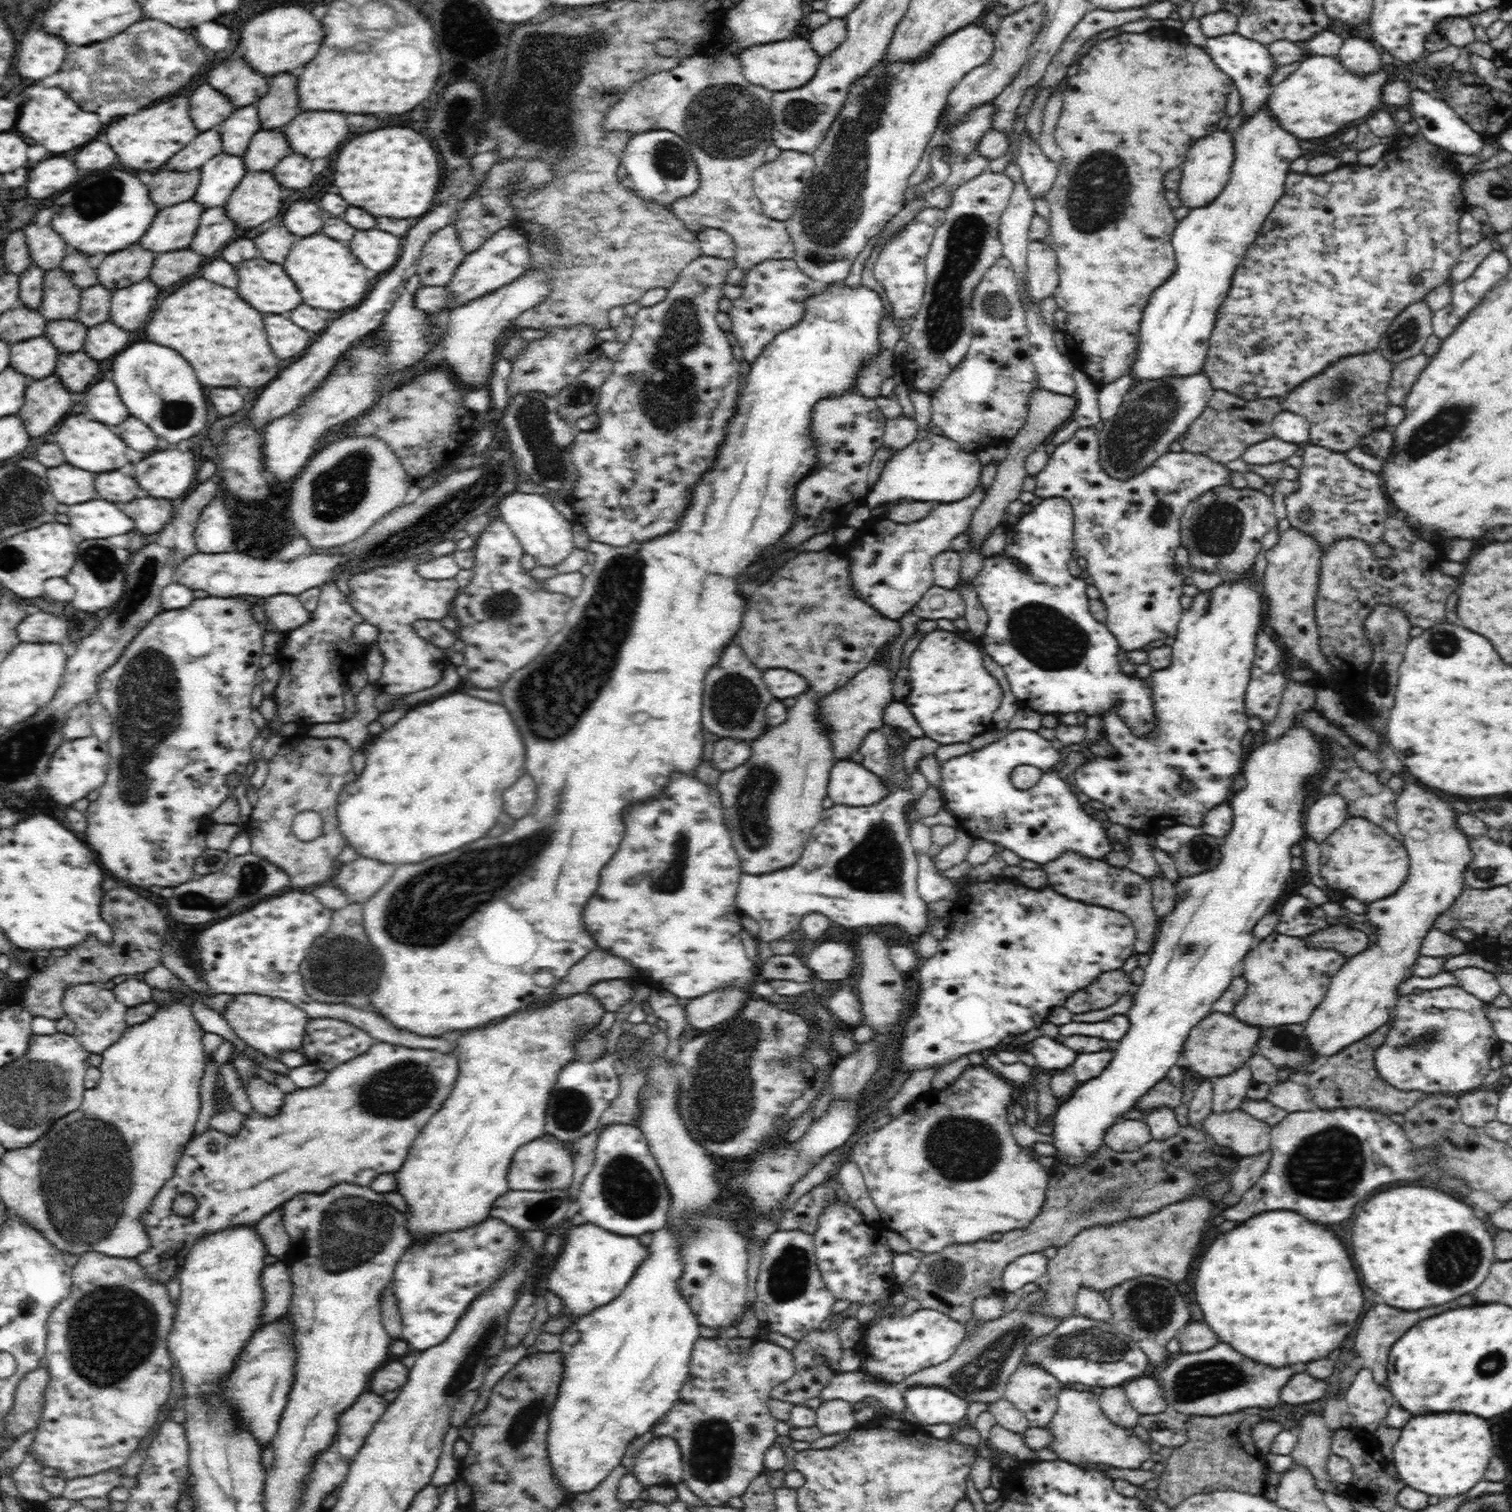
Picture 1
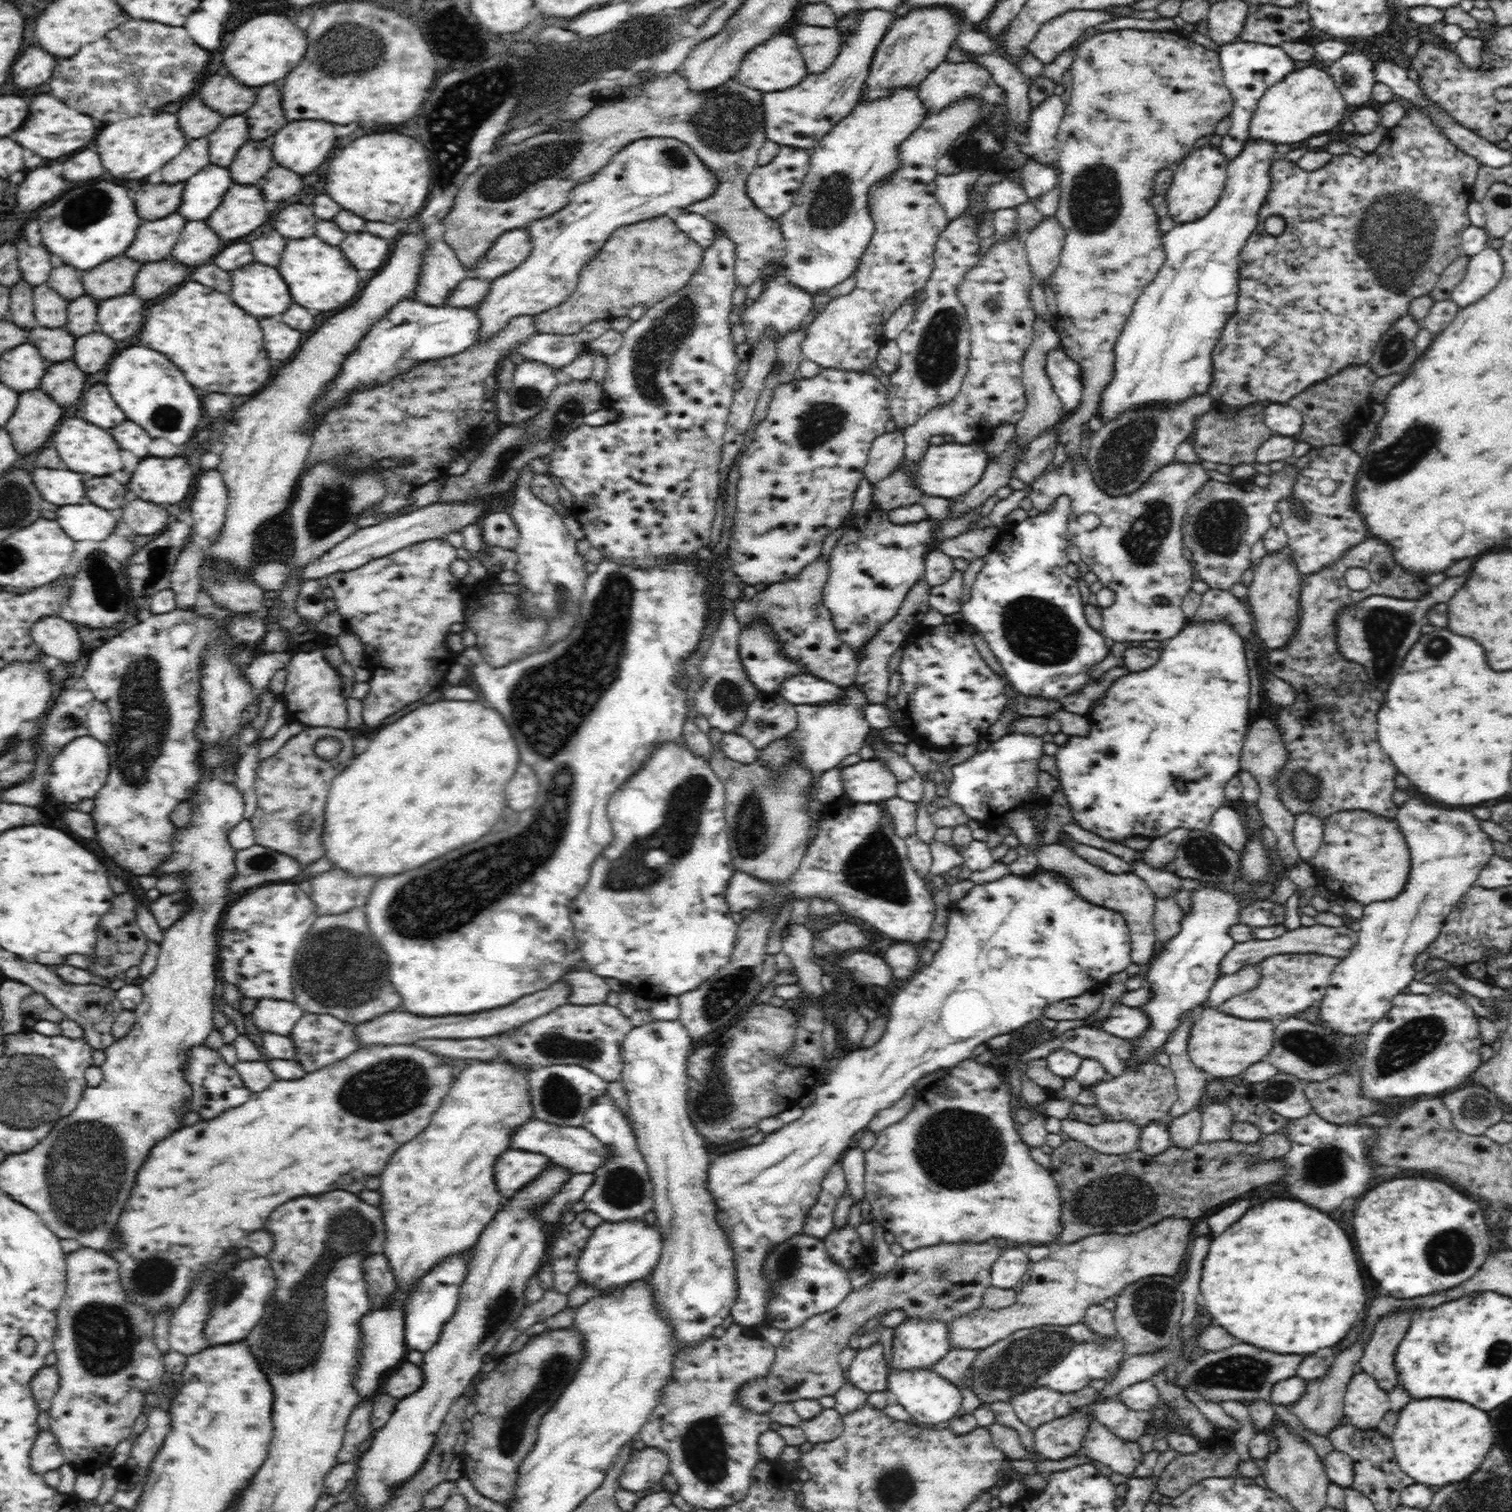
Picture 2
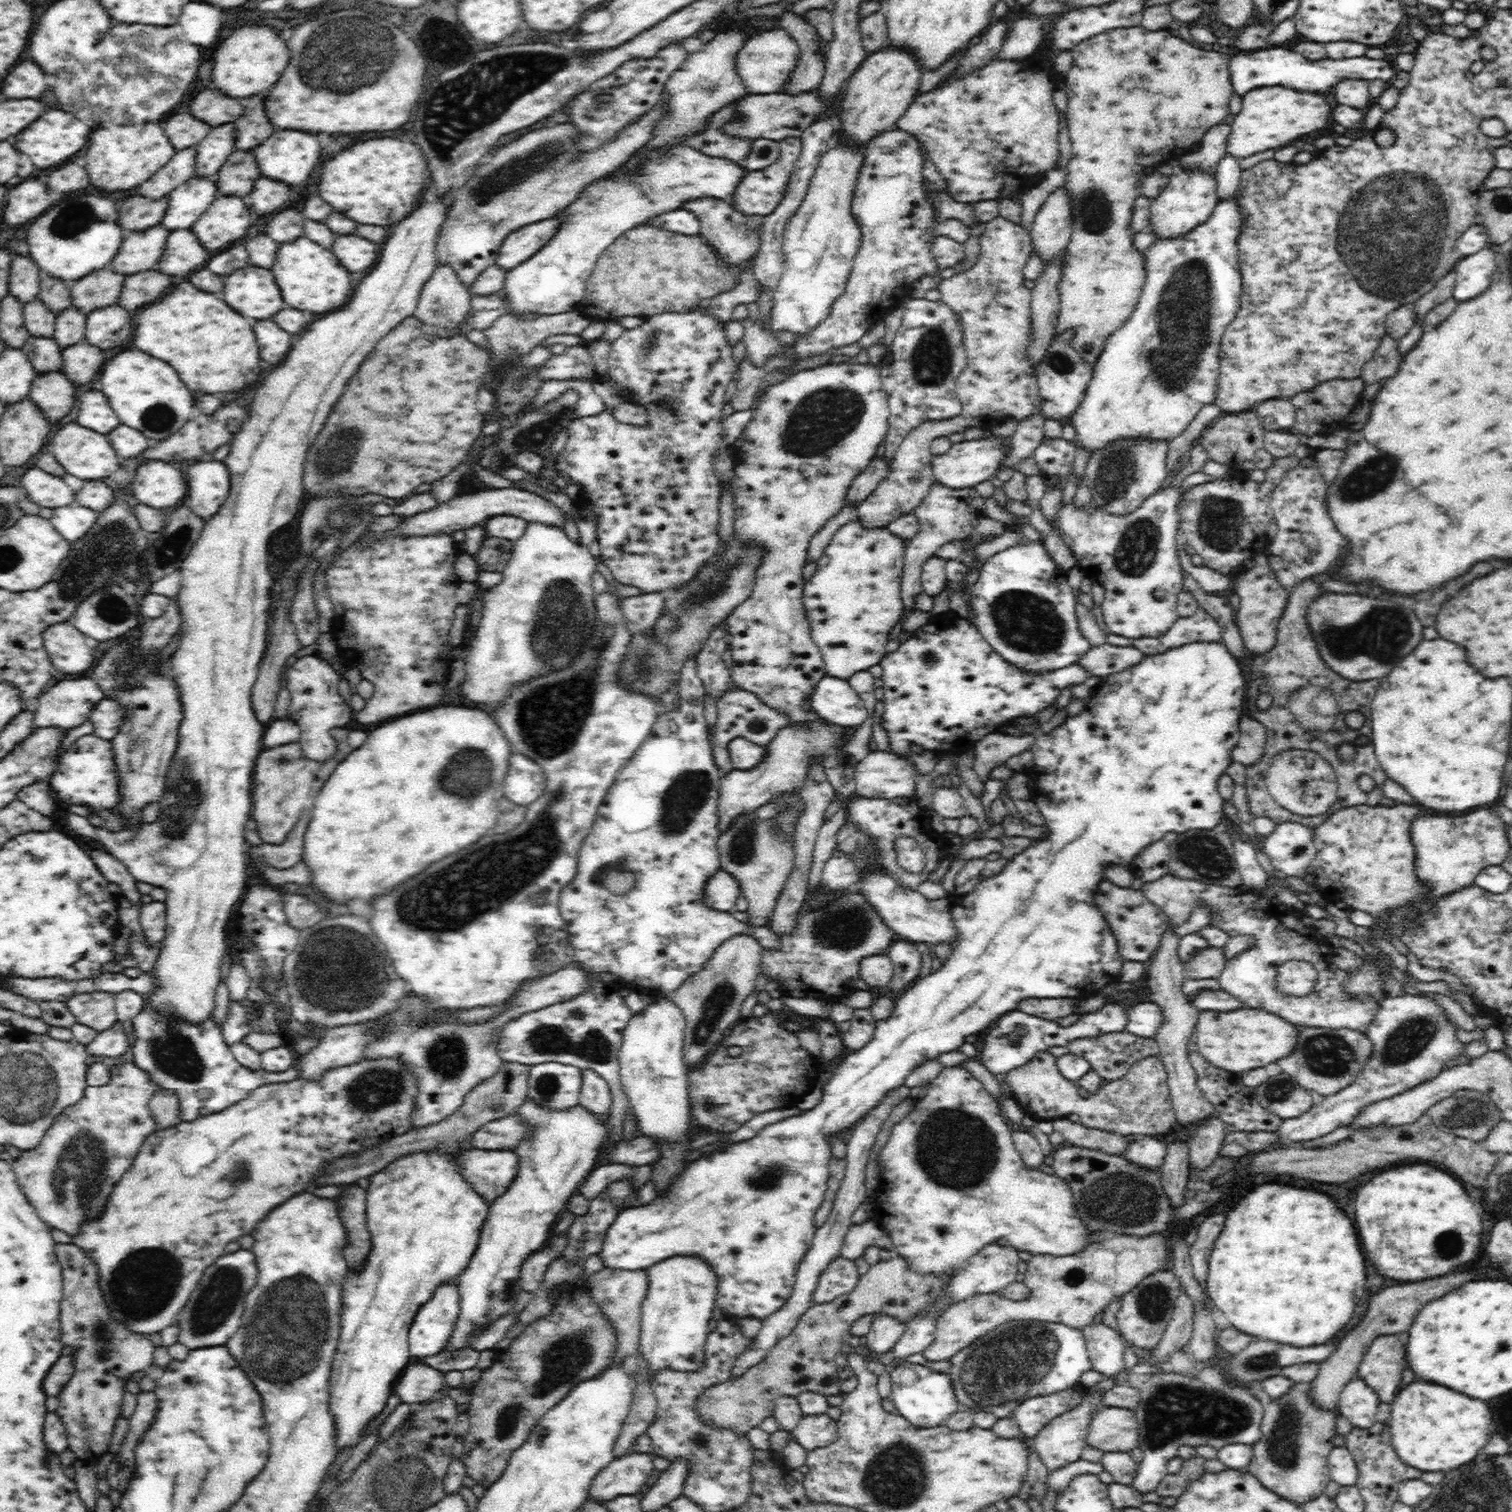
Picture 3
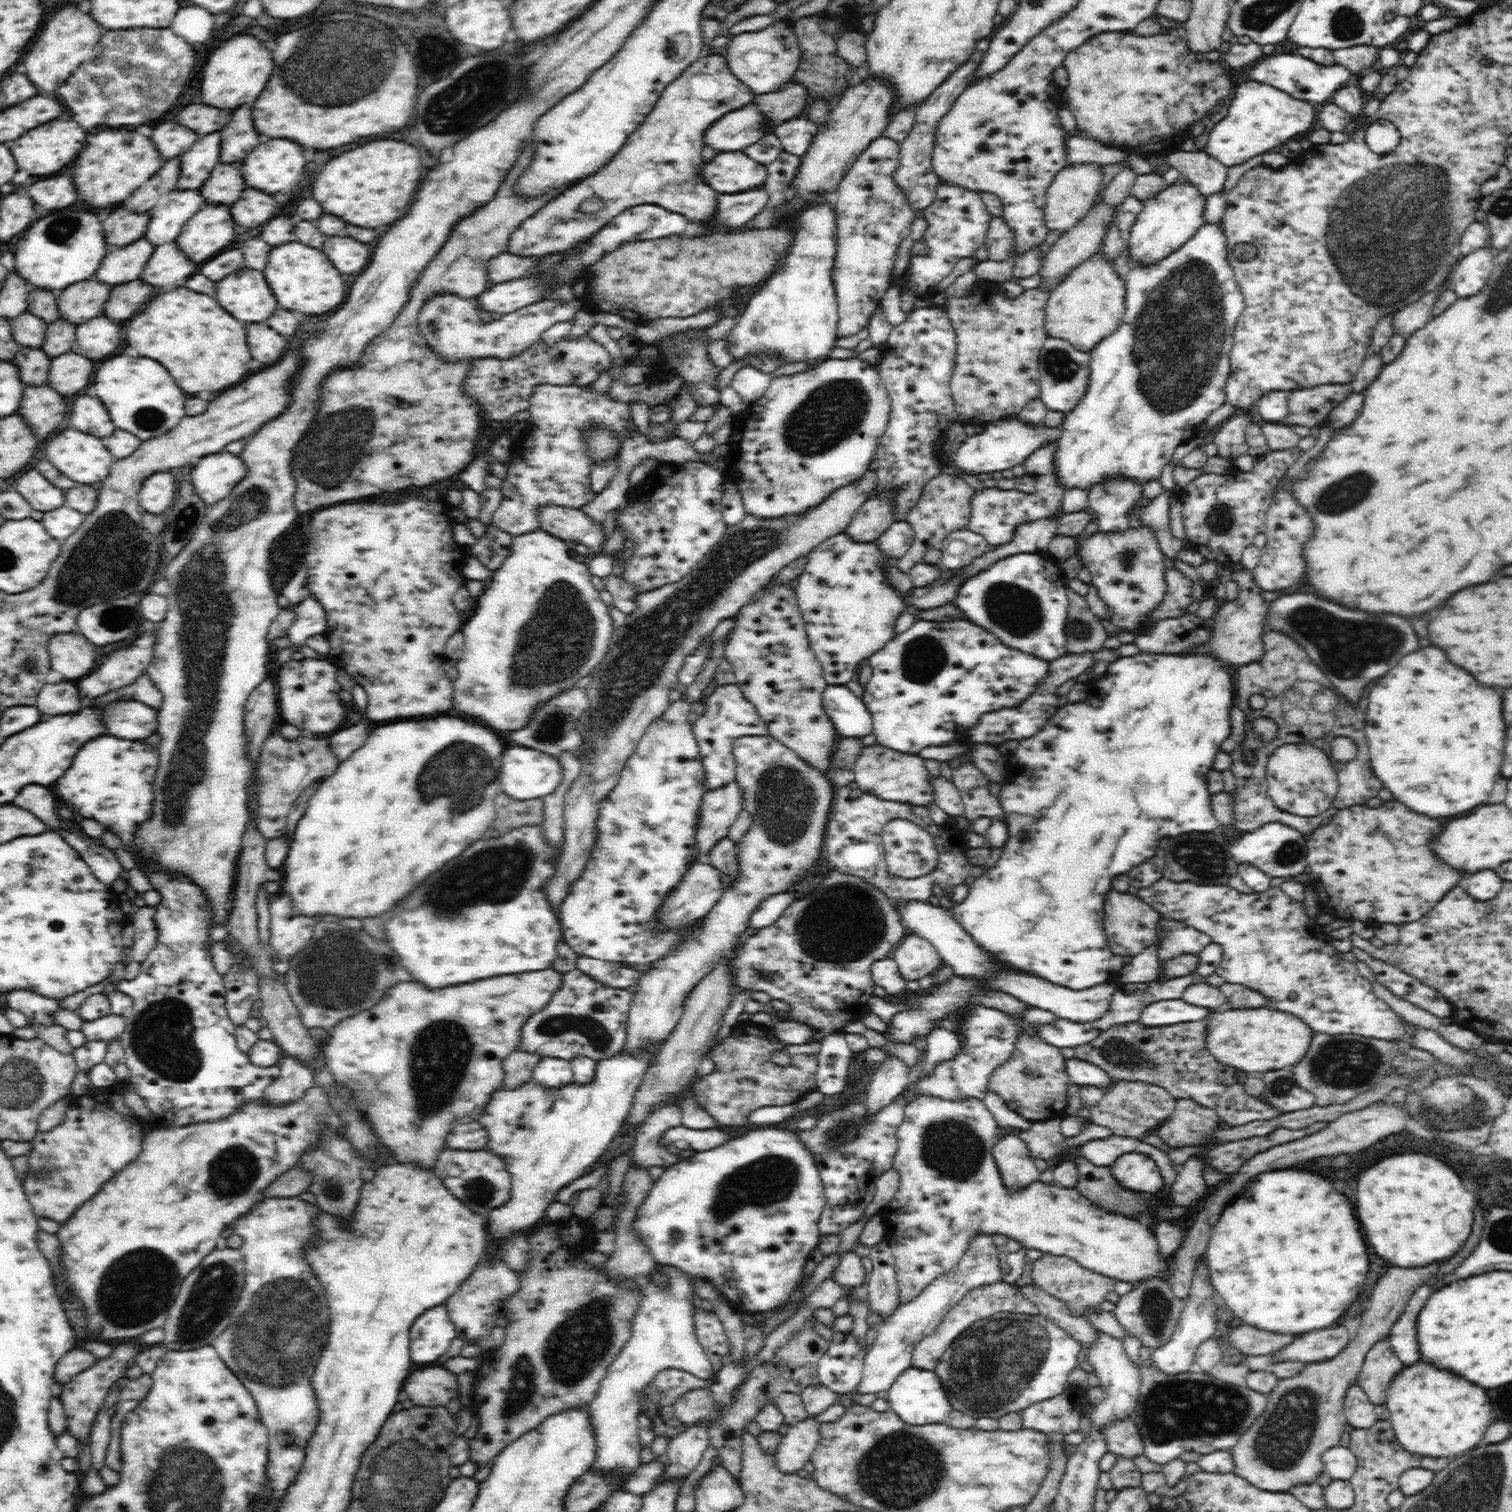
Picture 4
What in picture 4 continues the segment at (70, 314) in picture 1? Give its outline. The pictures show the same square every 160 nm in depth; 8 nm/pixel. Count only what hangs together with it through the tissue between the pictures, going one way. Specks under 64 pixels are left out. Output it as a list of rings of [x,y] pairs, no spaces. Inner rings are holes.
[[[27,310],[9,319],[13,339],[20,347],[40,349],[43,346],[47,322]]]

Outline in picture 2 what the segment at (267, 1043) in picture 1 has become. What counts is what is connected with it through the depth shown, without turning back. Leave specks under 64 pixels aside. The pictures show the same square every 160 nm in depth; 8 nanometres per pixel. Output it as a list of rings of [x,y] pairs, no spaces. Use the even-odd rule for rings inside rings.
[[[260,999],[250,1012],[250,1019],[254,1021],[258,1031],[288,1037],[304,1014],[305,1012],[295,1002]]]

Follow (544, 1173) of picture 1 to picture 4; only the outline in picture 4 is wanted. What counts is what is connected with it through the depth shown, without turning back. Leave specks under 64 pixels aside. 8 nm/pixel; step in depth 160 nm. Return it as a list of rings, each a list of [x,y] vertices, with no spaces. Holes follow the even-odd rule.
[[[446,1147],[440,1152],[433,1170],[440,1176],[444,1187],[478,1215],[502,1207],[511,1198],[511,1177],[508,1167],[497,1154],[484,1149],[452,1150]]]

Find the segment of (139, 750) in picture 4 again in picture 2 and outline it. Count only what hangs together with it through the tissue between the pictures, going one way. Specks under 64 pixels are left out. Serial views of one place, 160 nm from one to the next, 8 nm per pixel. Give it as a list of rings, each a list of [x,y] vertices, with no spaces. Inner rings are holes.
[[[89,735],[74,738],[70,744],[65,744],[64,750],[60,750],[52,760],[52,766],[48,768],[50,772],[44,776],[48,792],[62,802],[82,802],[84,798],[94,798],[108,778],[108,756],[110,755],[107,743]]]

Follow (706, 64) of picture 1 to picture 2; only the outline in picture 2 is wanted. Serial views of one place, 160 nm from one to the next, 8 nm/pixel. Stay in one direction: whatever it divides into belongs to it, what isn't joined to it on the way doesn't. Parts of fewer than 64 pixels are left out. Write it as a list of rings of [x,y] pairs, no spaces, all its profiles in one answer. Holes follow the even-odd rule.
[[[670,73],[665,75],[654,75],[650,77],[647,81],[644,81],[644,92],[638,94],[638,96],[630,96],[630,98],[622,97],[620,99],[611,99],[610,102],[595,106],[586,116],[583,116],[575,126],[573,131],[544,131],[543,133],[531,136],[526,140],[521,140],[519,143],[511,144],[502,147],[500,150],[495,151],[495,156],[486,165],[480,165],[472,174],[469,174],[462,185],[462,188],[456,193],[456,198],[454,201],[454,206],[452,210],[448,212],[447,218],[444,218],[444,242],[452,248],[452,251],[456,253],[459,261],[463,263],[464,269],[468,272],[474,269],[476,264],[480,262],[480,258],[492,248],[493,243],[500,238],[500,236],[507,232],[508,229],[522,229],[526,227],[529,223],[535,222],[536,220],[547,218],[555,212],[563,210],[570,202],[570,192],[579,183],[588,181],[593,175],[595,175],[601,168],[604,168],[611,161],[611,158],[619,153],[620,150],[624,148],[628,143],[640,140],[640,138],[674,138],[680,142],[685,142],[695,153],[700,157],[700,160],[704,162],[704,166],[708,167],[712,173],[716,174],[716,190],[710,198],[696,202],[685,210],[688,212],[693,212],[693,214],[698,214],[704,216],[712,225],[718,229],[722,229],[727,235],[729,240],[734,242],[736,246],[736,262],[734,264],[735,268],[735,280],[736,284],[740,285],[742,289],[749,287],[755,280],[762,278],[762,270],[766,268],[766,265],[770,263],[778,263],[782,265],[783,258],[786,255],[784,236],[782,235],[782,230],[780,229],[780,224],[778,224],[776,219],[768,217],[764,212],[760,211],[753,203],[753,200],[749,198],[746,190],[746,181],[748,175],[752,170],[757,168],[758,160],[758,150],[762,148],[764,142],[767,138],[764,134],[764,111],[762,108],[761,98],[763,97],[763,92],[760,90],[754,90],[748,88],[743,84],[740,84],[736,78],[724,82],[722,86],[718,86],[714,90],[704,90],[701,92],[695,92],[695,90],[690,90],[688,88],[688,81],[683,76],[679,74]]]

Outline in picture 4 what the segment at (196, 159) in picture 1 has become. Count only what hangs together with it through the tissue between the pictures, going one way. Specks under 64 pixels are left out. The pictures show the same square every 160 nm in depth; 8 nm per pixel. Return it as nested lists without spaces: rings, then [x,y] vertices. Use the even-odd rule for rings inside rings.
[[[179,157],[164,161],[160,170],[152,175],[139,189],[136,189],[126,200],[120,203],[120,208],[128,212],[145,214],[156,207],[161,196],[175,190],[180,174]]]

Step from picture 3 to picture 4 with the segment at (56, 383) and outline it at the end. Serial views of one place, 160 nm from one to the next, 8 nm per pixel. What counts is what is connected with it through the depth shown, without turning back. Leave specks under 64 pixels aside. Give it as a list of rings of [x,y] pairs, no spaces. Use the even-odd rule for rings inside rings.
[[[49,384],[26,386],[20,401],[19,414],[31,427],[38,440],[44,440],[54,426],[64,418],[66,397]]]

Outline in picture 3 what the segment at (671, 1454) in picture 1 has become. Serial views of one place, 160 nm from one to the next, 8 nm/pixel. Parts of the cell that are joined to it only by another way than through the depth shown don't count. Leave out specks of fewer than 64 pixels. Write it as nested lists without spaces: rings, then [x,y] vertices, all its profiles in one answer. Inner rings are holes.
[[[632,1452],[620,1458],[615,1458],[608,1466],[605,1466],[595,1478],[592,1479],[587,1498],[606,1503],[620,1495],[639,1494],[641,1488],[647,1488],[653,1481],[654,1463],[652,1463],[652,1454],[638,1454]]]

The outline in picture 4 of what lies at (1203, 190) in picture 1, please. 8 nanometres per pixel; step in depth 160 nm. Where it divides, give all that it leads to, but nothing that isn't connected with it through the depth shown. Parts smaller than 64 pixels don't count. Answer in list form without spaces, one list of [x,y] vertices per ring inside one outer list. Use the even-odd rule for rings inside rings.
[[[1180,179],[1166,186],[1154,198],[1143,201],[1144,208],[1130,229],[1130,240],[1127,245],[1127,255],[1131,258],[1131,266],[1133,268],[1138,264],[1152,266],[1164,260],[1168,254],[1172,254],[1184,246],[1190,238],[1193,238],[1197,230],[1205,224],[1205,198],[1206,196],[1200,194],[1192,183]]]

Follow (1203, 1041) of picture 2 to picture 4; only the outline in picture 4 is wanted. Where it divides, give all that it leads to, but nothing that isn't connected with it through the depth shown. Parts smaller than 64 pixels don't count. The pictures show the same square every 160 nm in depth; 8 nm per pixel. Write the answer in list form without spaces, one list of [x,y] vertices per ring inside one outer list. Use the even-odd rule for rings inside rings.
[[[1256,1007],[1236,1010],[1214,1010],[1206,1020],[1206,1049],[1222,1064],[1248,1074],[1273,1071],[1292,1066],[1304,1058],[1312,1042],[1312,1028],[1295,1014],[1280,1009]]]

